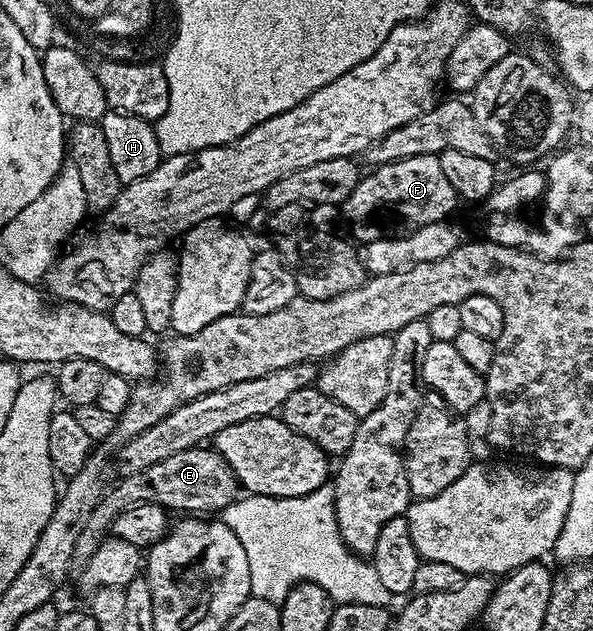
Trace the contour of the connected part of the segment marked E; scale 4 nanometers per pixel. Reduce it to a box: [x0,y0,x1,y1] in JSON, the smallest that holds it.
[75,445,241,561]

